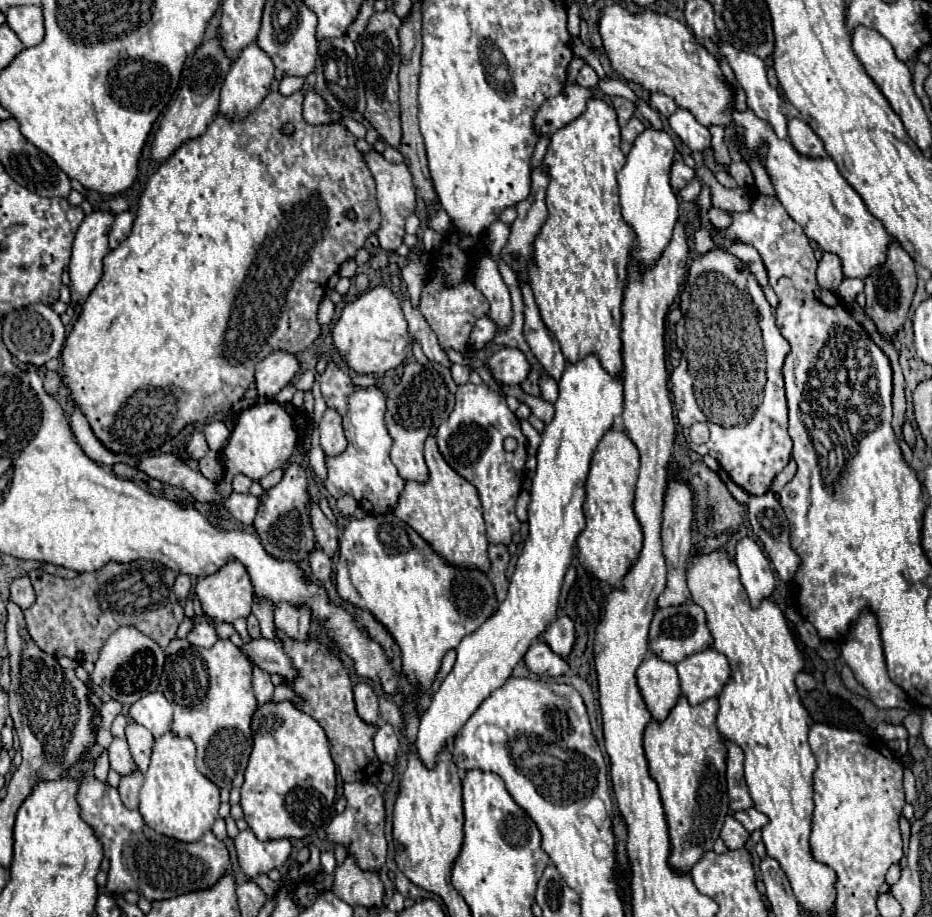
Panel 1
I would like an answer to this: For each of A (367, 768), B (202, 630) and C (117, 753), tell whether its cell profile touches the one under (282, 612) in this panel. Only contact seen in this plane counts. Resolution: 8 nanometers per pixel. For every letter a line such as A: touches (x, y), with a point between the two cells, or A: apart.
A: touches (290, 638)
B: apart
C: apart

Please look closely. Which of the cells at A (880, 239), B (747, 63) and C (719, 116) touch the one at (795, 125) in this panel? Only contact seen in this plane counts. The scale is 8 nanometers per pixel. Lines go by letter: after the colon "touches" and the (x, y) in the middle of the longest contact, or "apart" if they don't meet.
A: touches (804, 153)
B: touches (787, 129)
C: apart

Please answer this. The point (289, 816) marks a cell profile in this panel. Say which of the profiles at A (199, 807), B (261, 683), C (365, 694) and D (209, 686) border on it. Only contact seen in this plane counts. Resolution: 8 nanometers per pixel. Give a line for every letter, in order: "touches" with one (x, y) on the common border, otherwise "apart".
A: apart
B: touches (264, 702)
C: apart
D: touches (251, 745)

